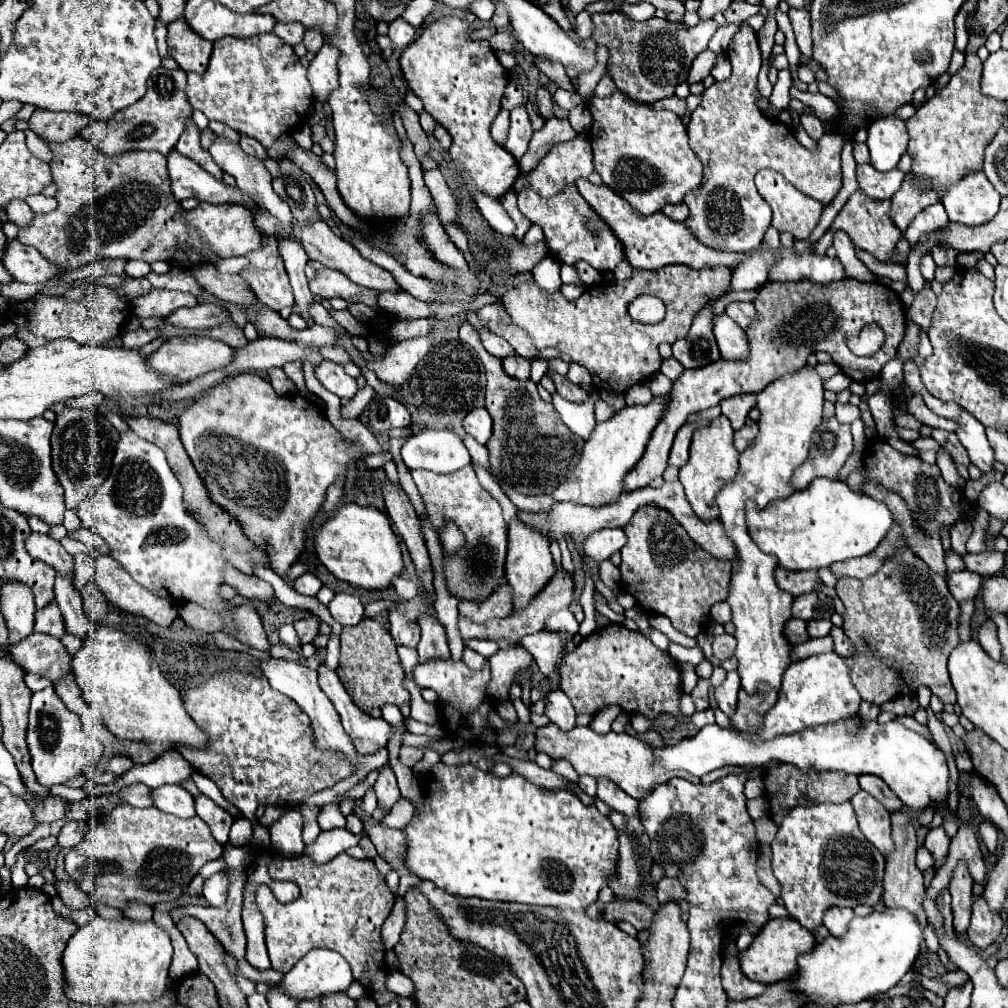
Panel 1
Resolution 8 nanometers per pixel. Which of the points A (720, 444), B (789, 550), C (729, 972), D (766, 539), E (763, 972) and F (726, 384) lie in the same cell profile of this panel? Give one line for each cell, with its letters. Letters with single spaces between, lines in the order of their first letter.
A
B D
C
E
F

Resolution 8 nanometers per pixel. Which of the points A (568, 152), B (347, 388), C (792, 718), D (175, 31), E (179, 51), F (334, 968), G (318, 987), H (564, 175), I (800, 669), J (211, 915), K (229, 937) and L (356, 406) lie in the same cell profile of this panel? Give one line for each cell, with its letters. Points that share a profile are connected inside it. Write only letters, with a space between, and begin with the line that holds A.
A H
B
C I
D E
F G
J K
L

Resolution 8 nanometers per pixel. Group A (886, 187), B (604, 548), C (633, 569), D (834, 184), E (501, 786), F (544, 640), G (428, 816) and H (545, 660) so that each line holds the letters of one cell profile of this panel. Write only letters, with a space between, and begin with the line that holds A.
A
B
C
D
E G
F H

